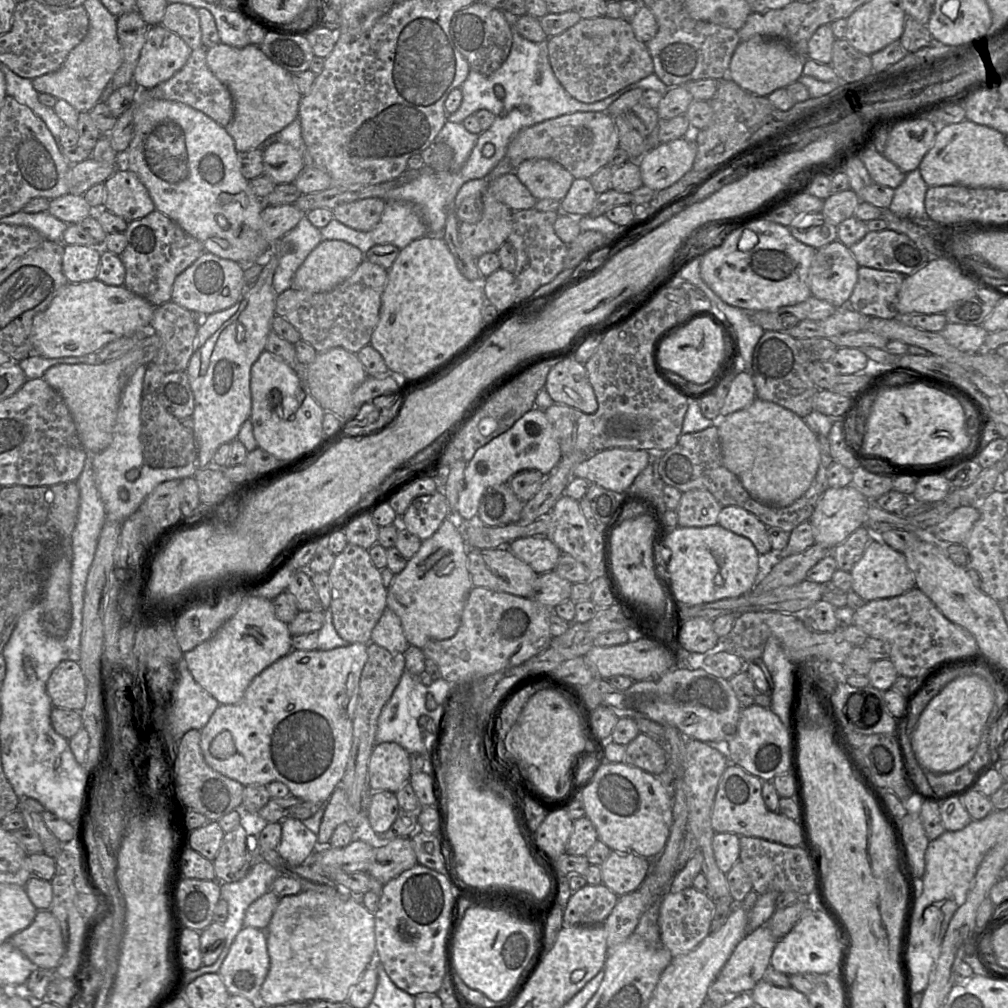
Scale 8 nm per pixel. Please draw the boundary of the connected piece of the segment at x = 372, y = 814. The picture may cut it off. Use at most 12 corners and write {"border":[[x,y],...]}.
{"border":[[396,793],[369,795],[371,834],[386,832],[400,810]]}

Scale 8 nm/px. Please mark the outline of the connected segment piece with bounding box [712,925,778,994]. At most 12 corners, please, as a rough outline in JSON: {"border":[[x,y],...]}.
{"border":[[766,925],[748,932],[712,984],[750,993],[777,942]]}

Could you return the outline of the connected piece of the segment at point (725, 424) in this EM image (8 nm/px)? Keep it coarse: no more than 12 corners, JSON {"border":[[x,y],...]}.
{"border":[[757,398],[717,421],[723,464],[786,507],[821,455],[802,417]]}

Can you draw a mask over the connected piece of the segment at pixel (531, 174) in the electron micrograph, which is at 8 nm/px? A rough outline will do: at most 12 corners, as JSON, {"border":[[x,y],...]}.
{"border":[[525,160],[514,171],[537,200],[561,201],[574,180],[561,164]]}

